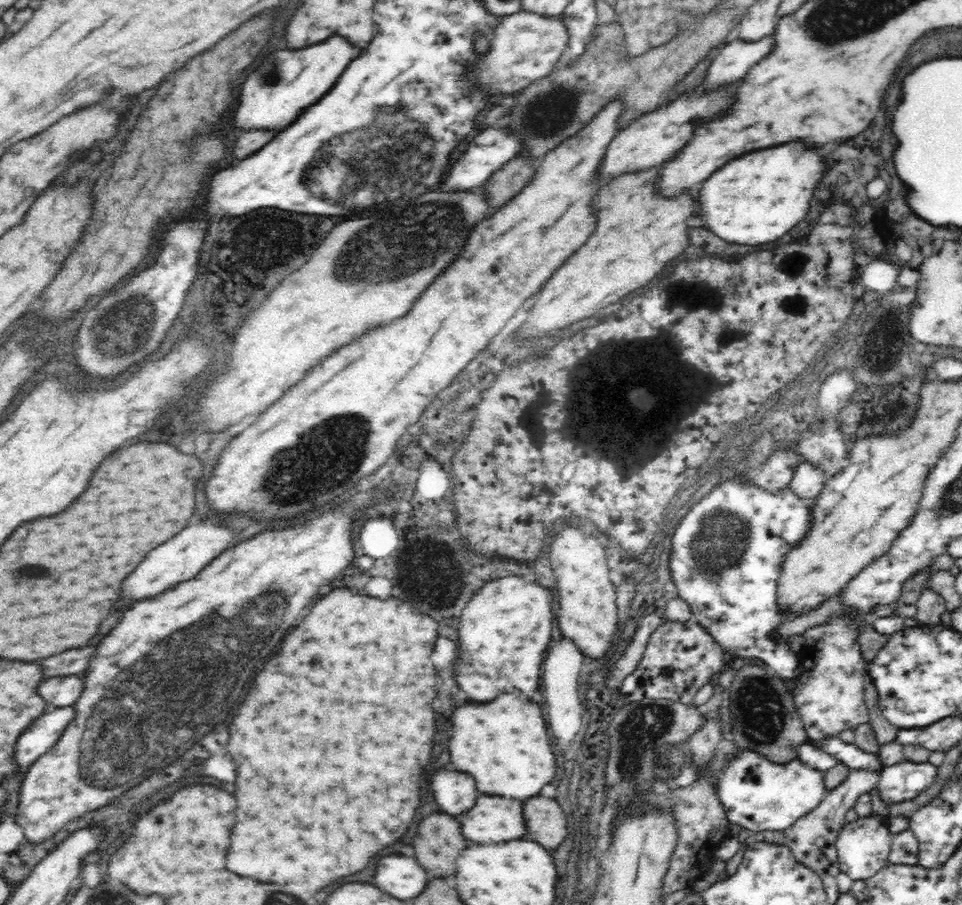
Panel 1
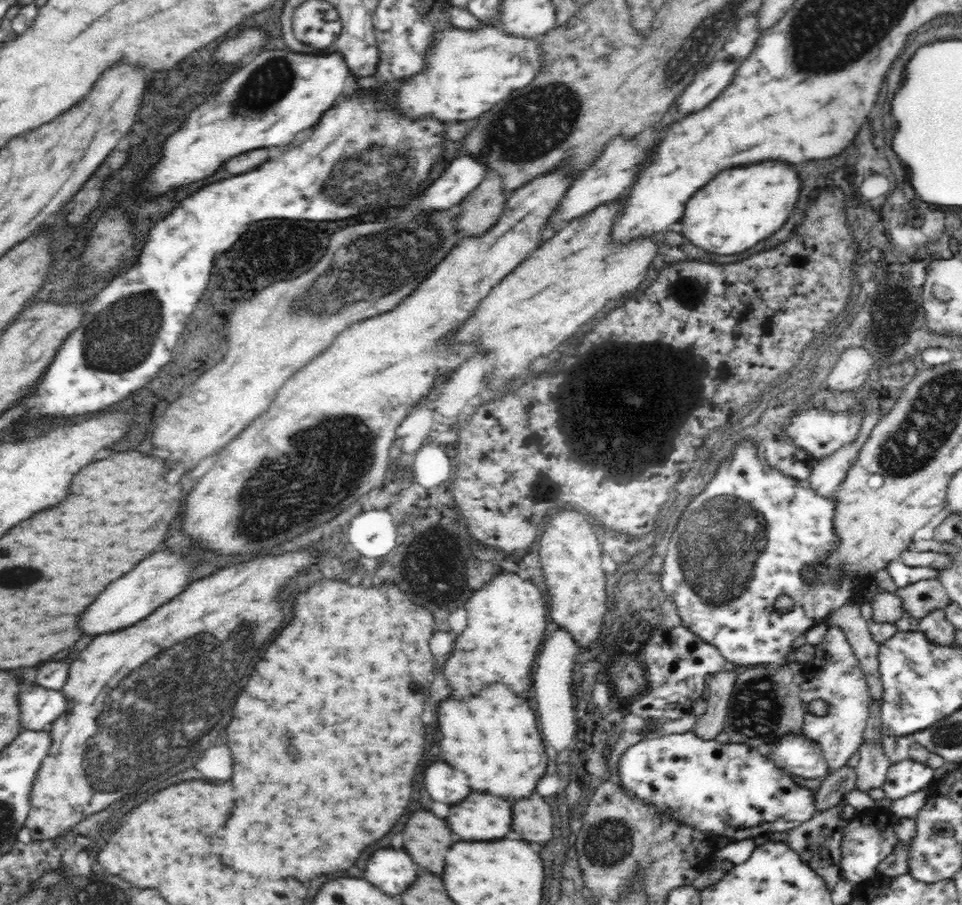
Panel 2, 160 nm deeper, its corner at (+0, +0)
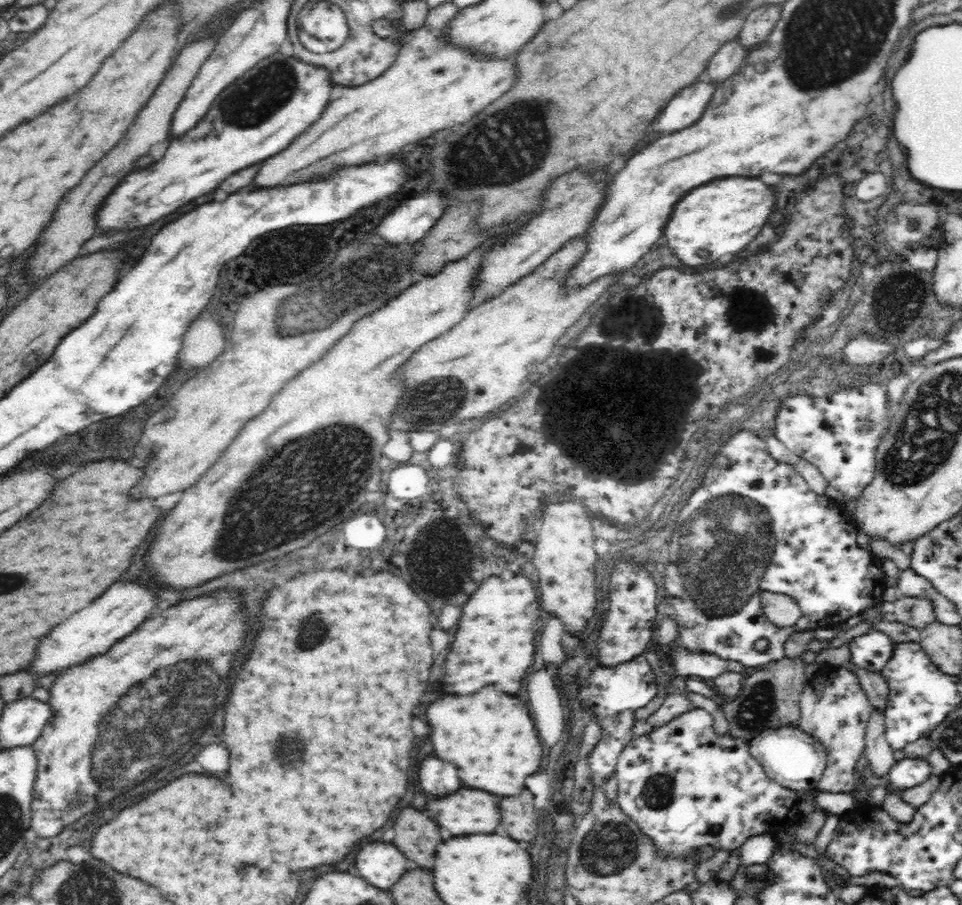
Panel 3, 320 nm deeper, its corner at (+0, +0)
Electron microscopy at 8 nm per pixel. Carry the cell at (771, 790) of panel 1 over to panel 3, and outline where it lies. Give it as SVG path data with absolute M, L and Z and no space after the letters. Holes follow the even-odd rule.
M704 709L688 711L662 727L653 727L650 732L635 736L619 755L615 772L612 775L618 780L617 801L620 805L620 811L624 815L628 815L636 823L636 827L646 834L646 837L650 837L652 842L655 842L656 854L659 854L660 859L679 859L702 848L702 846L711 846L716 852L720 850L733 851L739 849L750 837L783 831L802 820L802 812L800 812L802 793L792 790L790 787L784 787L774 779L768 778L759 760L753 758L751 752L749 752L745 740L734 737L729 732L723 734L716 732L712 727L712 716Z

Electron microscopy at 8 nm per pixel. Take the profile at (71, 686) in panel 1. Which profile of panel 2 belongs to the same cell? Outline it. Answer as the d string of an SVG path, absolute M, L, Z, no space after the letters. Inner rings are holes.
M42 686L24 688L24 722L20 722L20 730L48 731L66 706L67 698L62 690L48 690Z

